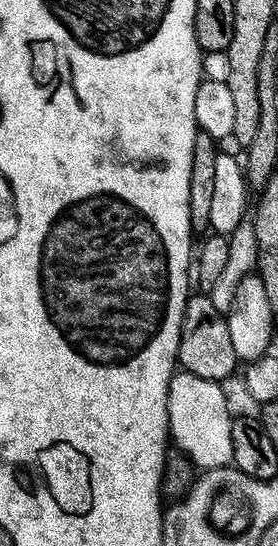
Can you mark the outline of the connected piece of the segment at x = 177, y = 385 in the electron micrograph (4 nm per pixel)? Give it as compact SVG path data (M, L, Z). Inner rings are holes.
M175 373L168 392L168 416L170 417L170 438L179 446L181 453L195 467L215 470L229 466L234 461L232 452L232 413L226 403L223 387L212 380L204 380L195 374Z

